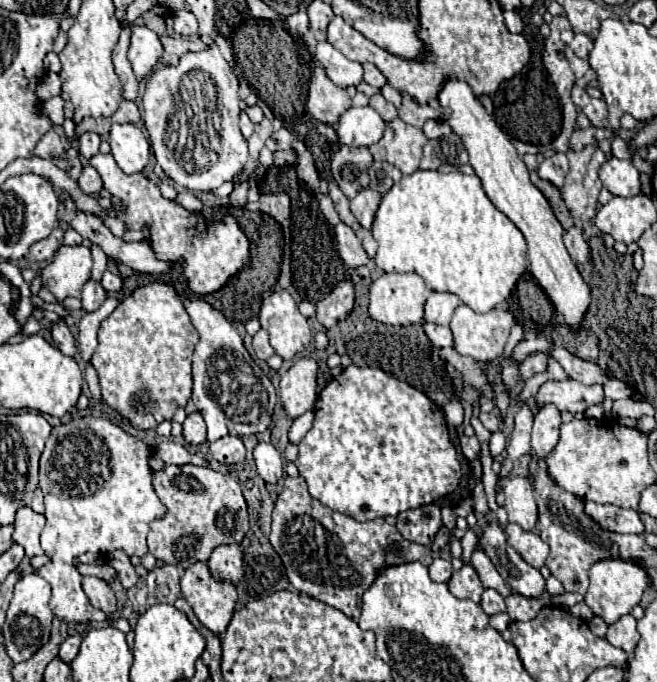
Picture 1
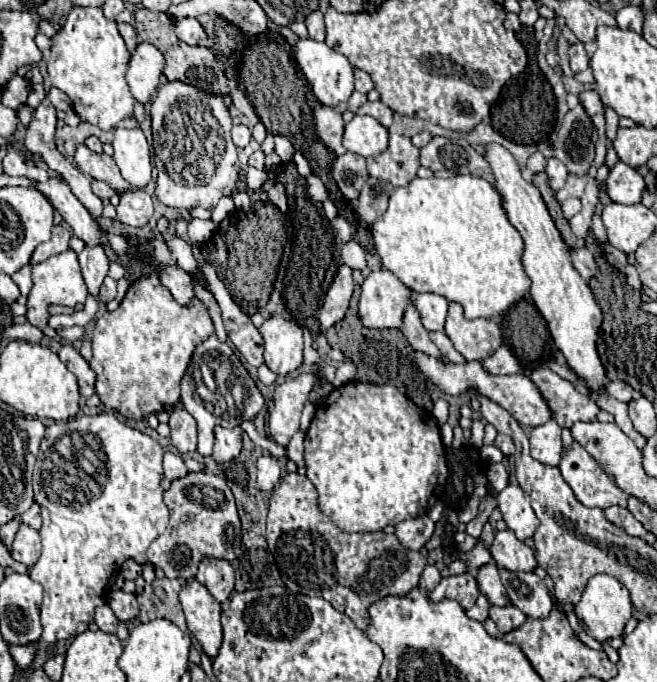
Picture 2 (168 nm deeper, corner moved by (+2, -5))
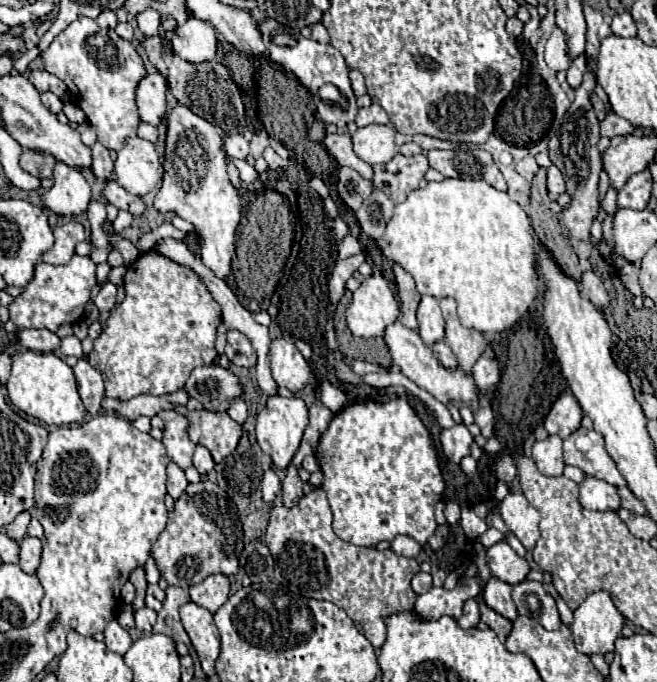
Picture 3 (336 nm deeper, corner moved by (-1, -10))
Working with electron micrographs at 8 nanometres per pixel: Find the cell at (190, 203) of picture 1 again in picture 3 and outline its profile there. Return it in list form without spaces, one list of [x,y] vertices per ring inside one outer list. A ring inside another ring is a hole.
[[[239,330],[227,332],[225,354],[235,366],[245,366],[245,368],[255,366],[255,348],[251,346],[251,342],[247,342],[245,334],[239,334]]]

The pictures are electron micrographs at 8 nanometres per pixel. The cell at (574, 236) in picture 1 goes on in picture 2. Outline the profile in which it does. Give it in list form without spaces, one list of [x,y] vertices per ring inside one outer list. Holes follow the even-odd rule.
[[[586,247],[574,249],[574,251],[572,251],[572,259],[574,259],[574,267],[576,267],[576,271],[580,273],[580,277],[582,277],[584,281],[590,281],[590,279],[594,277],[594,273],[596,273],[596,263],[594,263],[594,257],[586,251]]]

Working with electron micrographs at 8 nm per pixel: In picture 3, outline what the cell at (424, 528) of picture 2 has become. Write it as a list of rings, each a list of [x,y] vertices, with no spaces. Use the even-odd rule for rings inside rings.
[[[397,536],[393,542],[391,542],[391,550],[399,556],[407,556],[407,558],[415,558],[419,552],[421,552],[423,546],[419,546],[419,542],[415,542],[413,538],[407,538],[407,536]]]

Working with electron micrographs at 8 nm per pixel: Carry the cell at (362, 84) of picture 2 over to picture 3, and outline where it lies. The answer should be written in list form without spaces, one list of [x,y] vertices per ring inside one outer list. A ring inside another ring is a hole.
[[[351,70],[349,72],[349,78],[351,78],[351,86],[353,86],[353,92],[357,96],[365,96],[367,94],[367,88],[365,88],[365,80],[363,80],[363,74],[359,70]]]

